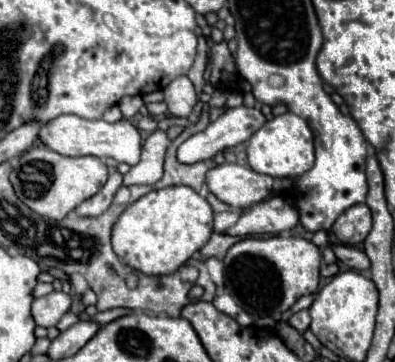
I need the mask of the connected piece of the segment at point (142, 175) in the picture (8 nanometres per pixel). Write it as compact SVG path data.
M156 129L142 145L142 155L138 165L134 165L124 175L124 185L154 185L162 177L162 165L164 165L164 153L168 149L170 139L164 131Z

